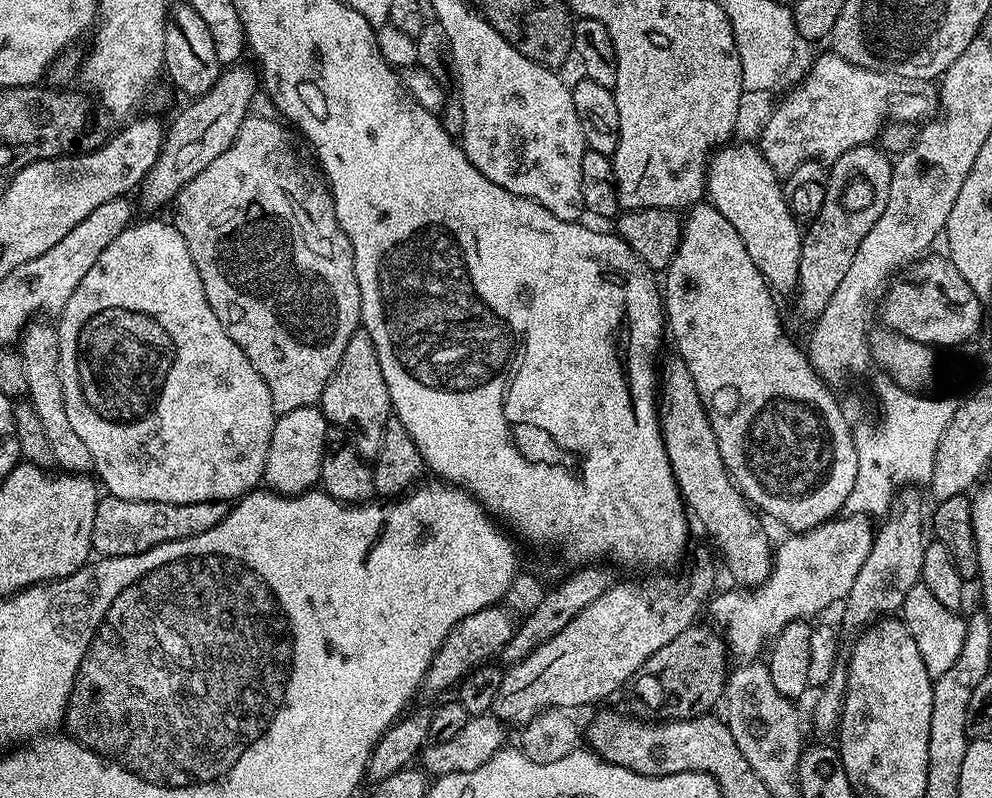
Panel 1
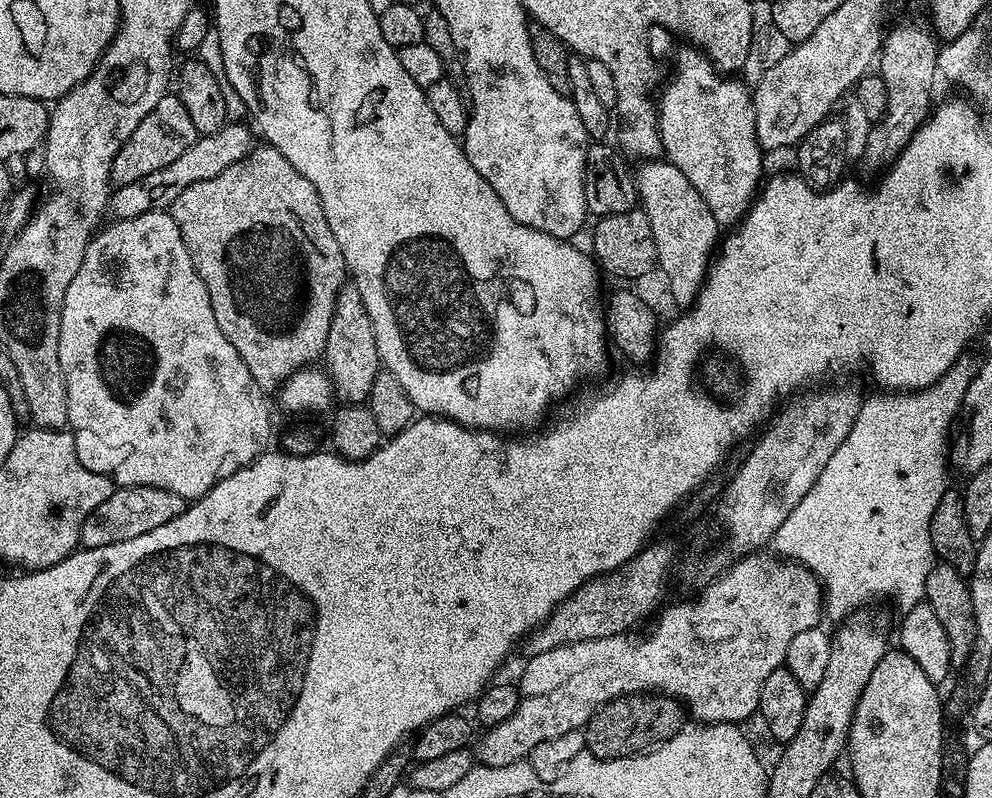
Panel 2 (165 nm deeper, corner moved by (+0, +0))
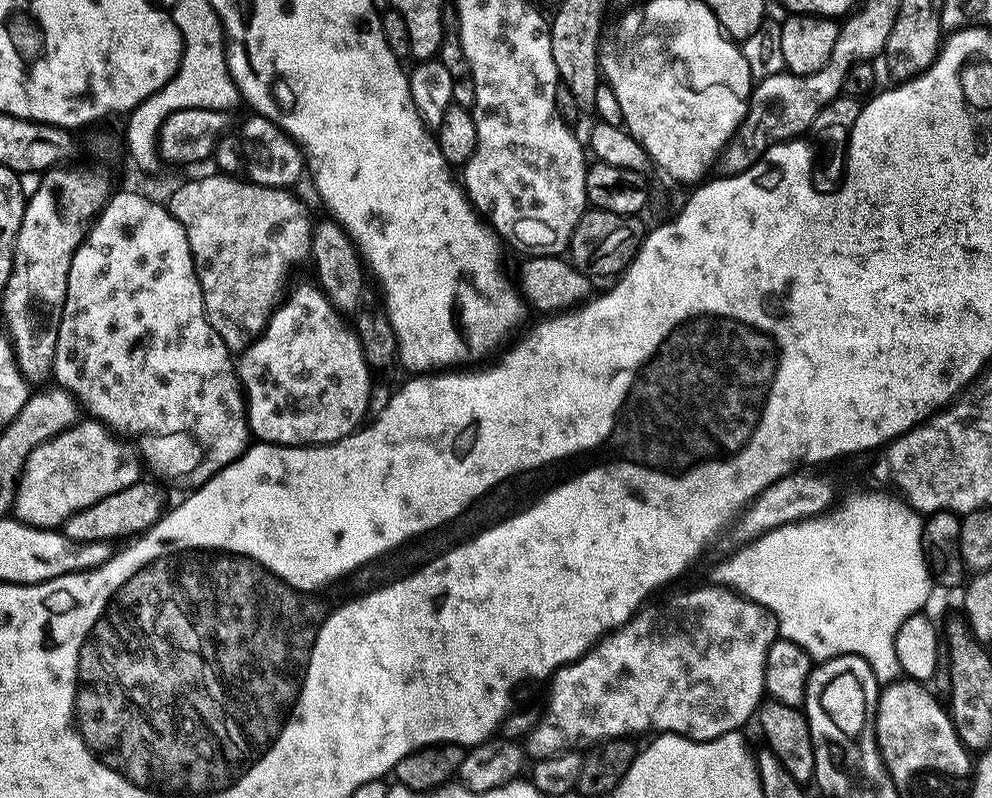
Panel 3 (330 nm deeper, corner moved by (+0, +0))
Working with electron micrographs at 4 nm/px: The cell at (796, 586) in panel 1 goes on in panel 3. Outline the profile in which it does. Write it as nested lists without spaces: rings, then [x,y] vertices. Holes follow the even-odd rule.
[[[707,586],[708,588],[696,588],[685,596],[676,596],[668,600],[664,608],[641,607],[640,611],[627,620],[622,627],[603,636],[595,648],[592,648],[586,655],[580,656],[573,664],[566,664],[564,667],[553,672],[550,677],[548,688],[548,705],[545,703],[542,708],[540,721],[534,726],[534,730],[523,741],[522,747],[533,761],[542,758],[550,758],[559,752],[574,752],[577,750],[588,750],[593,746],[617,738],[628,738],[631,732],[648,732],[663,734],[674,732],[677,736],[685,736],[691,740],[713,740],[722,734],[741,731],[748,719],[757,715],[758,709],[765,699],[764,671],[766,670],[766,654],[770,646],[778,638],[776,619],[764,609],[761,604],[754,603],[741,596],[739,592],[723,586]]]

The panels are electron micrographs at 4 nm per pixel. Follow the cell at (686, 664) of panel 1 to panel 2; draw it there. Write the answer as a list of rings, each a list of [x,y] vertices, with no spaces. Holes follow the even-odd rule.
[[[663,694],[620,696],[602,706],[583,729],[586,751],[603,760],[639,756],[664,740],[669,740],[686,724],[686,709],[681,701]]]

